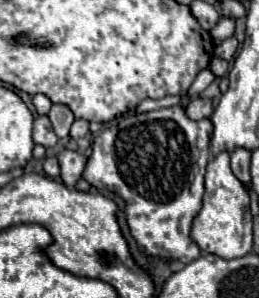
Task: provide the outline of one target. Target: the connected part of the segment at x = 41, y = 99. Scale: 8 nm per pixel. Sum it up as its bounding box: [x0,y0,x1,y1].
[32,94,52,114]

